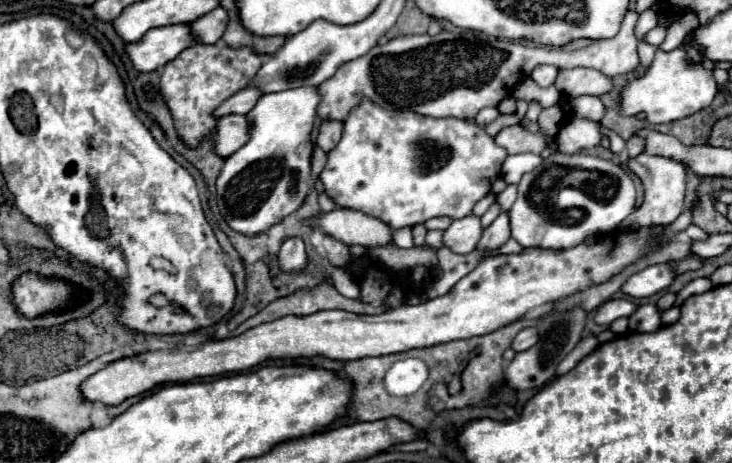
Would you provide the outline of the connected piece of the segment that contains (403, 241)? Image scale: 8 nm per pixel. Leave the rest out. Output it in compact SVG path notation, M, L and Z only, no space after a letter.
M394 230L394 232L392 232L394 244L396 244L398 248L414 248L412 236L410 236L410 234L404 234L404 232L410 232L410 230Z

